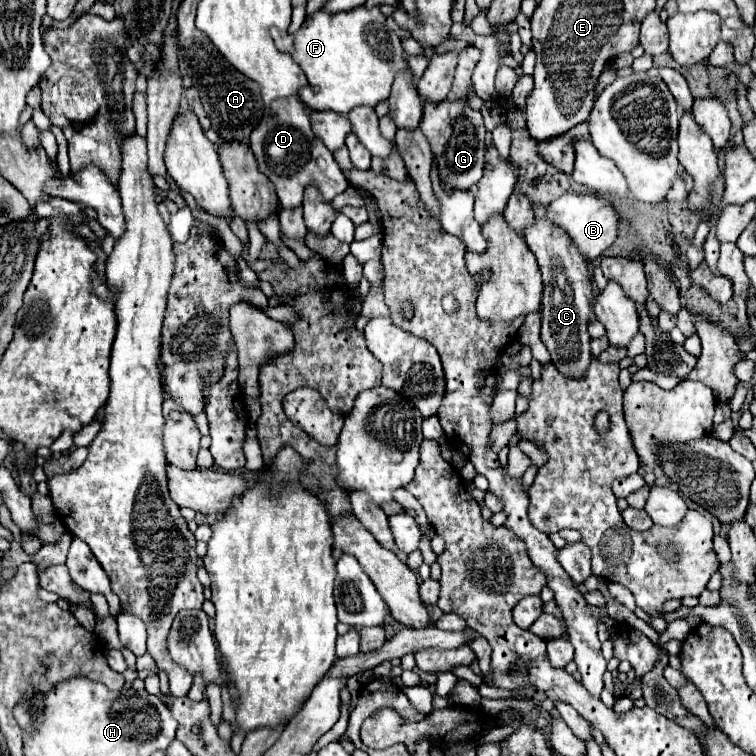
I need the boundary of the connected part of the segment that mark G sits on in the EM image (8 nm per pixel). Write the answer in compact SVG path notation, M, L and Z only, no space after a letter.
M444 100L442 104L424 104L424 116L420 122L420 130L424 132L432 148L432 154L438 166L438 176L446 192L470 190L470 186L474 186L482 178L484 162L486 162L484 160L486 128L484 128L480 110L472 110L460 100L454 100L454 102Z

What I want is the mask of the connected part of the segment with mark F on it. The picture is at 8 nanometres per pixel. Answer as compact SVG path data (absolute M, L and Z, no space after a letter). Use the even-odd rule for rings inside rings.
M356 8L352 12L328 14L314 12L306 16L302 28L296 34L272 32L276 46L284 52L292 52L292 58L300 64L308 78L308 88L300 90L300 98L312 110L332 110L348 114L356 106L376 108L390 96L390 88L396 72L406 72L408 62L404 48L396 32L386 24L386 16L378 8Z

